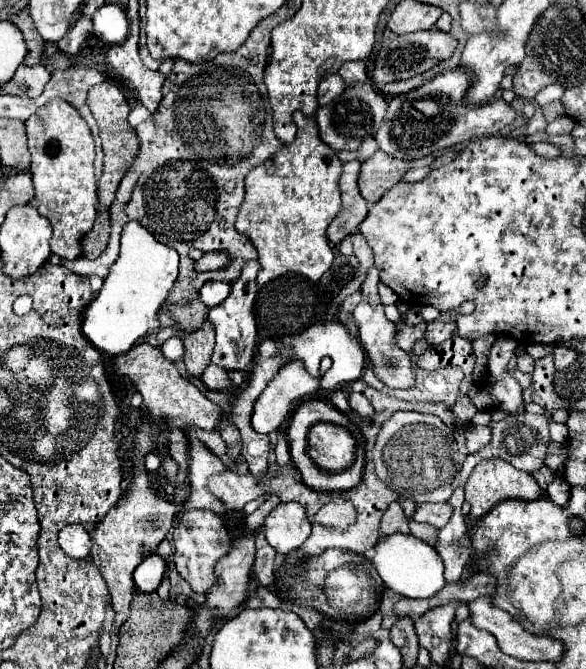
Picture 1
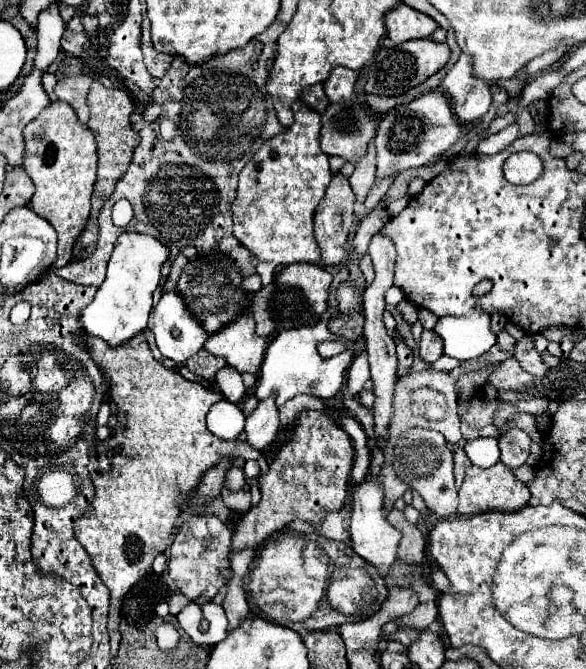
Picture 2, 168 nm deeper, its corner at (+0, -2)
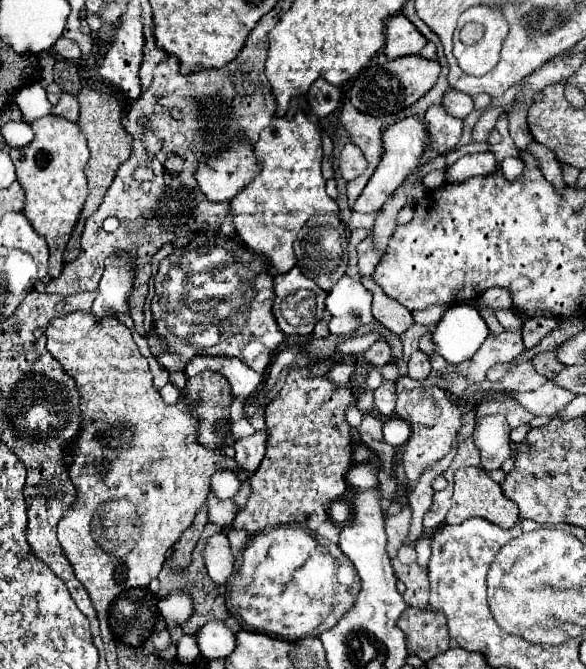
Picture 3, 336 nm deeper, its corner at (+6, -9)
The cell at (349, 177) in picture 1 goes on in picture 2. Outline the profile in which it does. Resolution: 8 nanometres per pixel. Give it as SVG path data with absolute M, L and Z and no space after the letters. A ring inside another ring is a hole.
M335 175L315 211L315 239L323 265L337 265L345 255L347 233L353 225L355 195L345 175Z

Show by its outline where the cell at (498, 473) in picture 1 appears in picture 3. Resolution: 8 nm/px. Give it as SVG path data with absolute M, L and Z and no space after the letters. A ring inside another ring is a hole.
M475 466L459 468L455 472L455 480L453 482L455 482L455 492L453 492L453 506L449 508L447 518L445 518L447 524L461 524L463 520L473 518L473 516L485 518L485 520L489 520L489 522L493 522L493 524L497 524L501 528L513 528L519 522L517 504L503 496L501 486L491 480L487 470L475 468Z

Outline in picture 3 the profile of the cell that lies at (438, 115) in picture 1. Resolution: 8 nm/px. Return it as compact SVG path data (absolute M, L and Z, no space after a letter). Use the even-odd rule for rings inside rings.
M415 116L405 118L405 120L397 122L397 124L393 124L391 128L387 128L387 132L385 132L383 136L385 136L385 138L383 138L383 140L385 140L385 142L383 142L385 154L383 154L383 158L381 158L381 162L379 162L375 174L373 174L371 180L367 182L365 190L361 192L361 196L357 198L357 202L353 204L353 210L355 210L355 212L379 212L381 206L385 204L385 200L387 200L387 198L395 192L395 188L405 180L405 176L407 176L413 168L419 166L419 158L421 158L421 154L423 154L423 150L425 150L425 140L429 142L429 138L425 138L425 124L423 124L419 118L415 118Z

